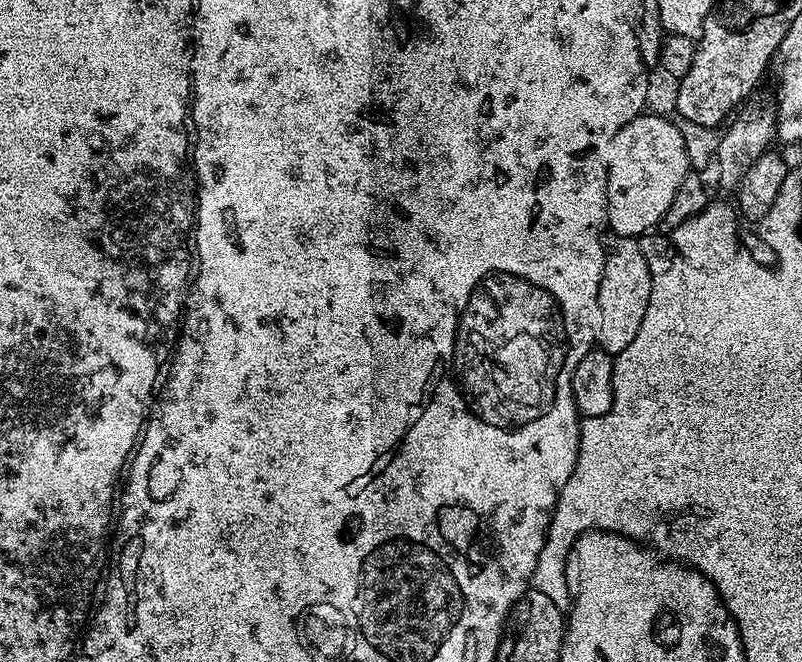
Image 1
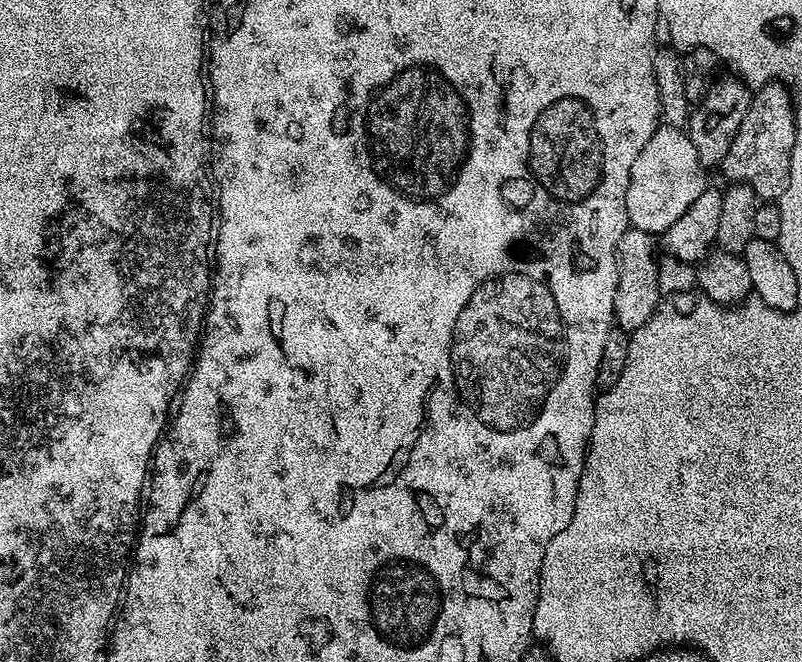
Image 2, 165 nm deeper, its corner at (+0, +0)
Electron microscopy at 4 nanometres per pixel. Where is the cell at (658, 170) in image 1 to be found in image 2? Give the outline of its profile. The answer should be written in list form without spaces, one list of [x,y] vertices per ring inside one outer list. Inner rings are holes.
[[[657,127],[656,133],[634,158],[630,182],[626,190],[626,210],[631,227],[659,234],[665,232],[686,210],[690,202],[702,194],[706,186],[706,169],[700,164],[698,152],[684,128]]]

